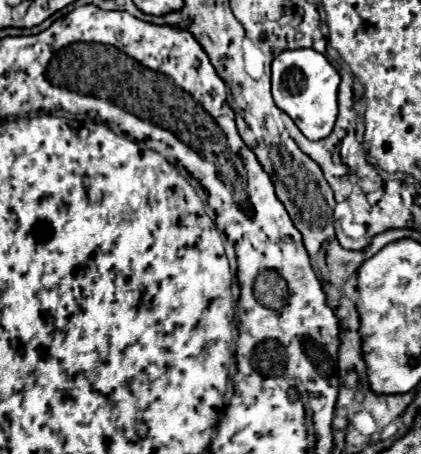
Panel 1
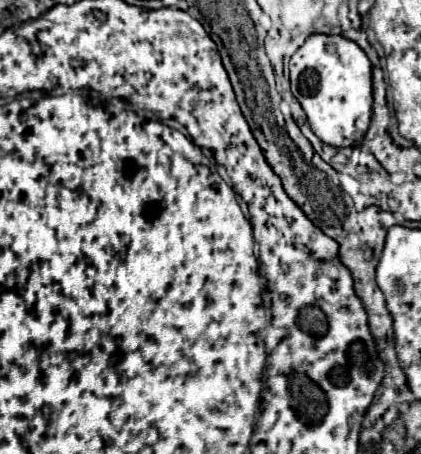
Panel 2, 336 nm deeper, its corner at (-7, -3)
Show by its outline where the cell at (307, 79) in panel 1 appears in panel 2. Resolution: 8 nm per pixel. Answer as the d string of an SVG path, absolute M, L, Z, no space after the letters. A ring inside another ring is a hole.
M313 34L293 54L291 64L291 92L303 106L309 126L315 136L335 148L355 147L371 122L373 86L371 62L367 54L343 36Z

